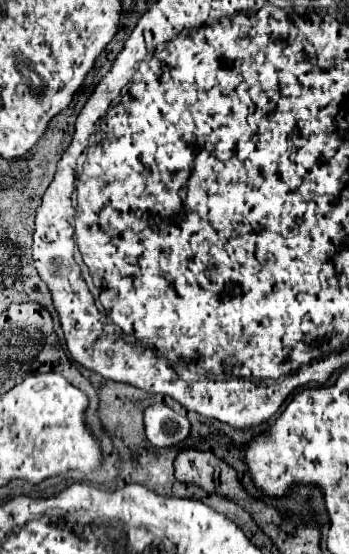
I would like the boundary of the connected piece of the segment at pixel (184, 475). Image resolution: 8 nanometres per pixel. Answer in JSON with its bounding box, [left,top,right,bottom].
[175,450,221,488]

